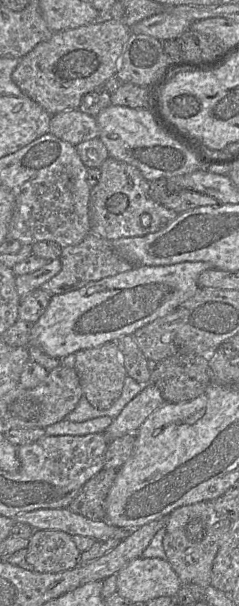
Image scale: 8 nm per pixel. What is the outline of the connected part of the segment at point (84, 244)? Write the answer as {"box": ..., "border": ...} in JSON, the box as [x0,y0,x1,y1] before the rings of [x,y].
{"box":[41,231,133,296],"border":[[[90,231],[79,244],[63,247],[59,256],[61,270],[45,282],[41,286],[42,289],[53,296],[79,289],[89,282],[130,270],[133,265],[113,249],[111,241],[113,240],[104,239]]]}

